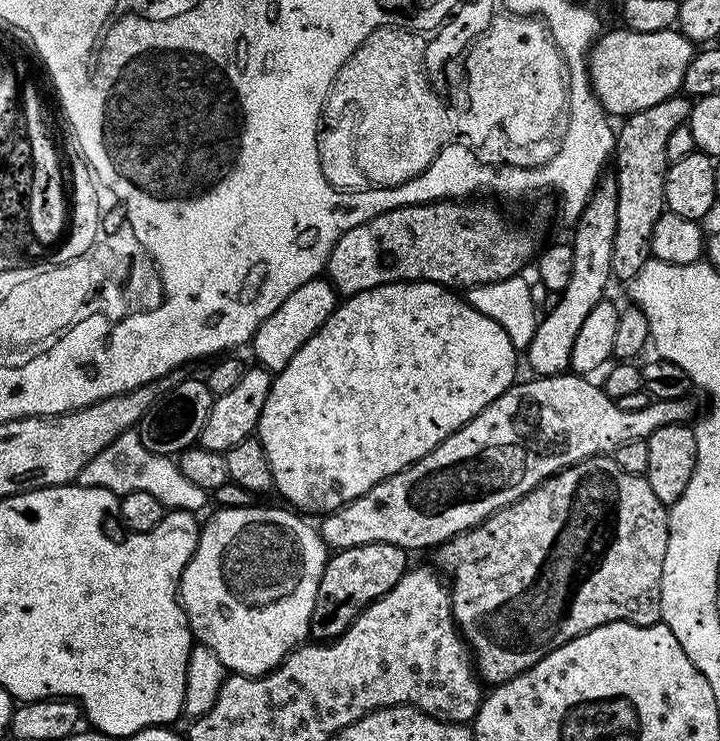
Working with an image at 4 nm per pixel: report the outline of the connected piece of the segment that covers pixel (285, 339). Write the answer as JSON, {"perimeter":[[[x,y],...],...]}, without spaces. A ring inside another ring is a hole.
{"perimeter":[[[317,278],[310,282],[302,282],[266,322],[262,322],[256,327],[256,333],[252,335],[250,349],[256,355],[255,363],[261,368],[265,368],[270,373],[278,373],[284,369],[286,362],[302,350],[302,346],[310,339],[318,329],[324,325],[326,318],[336,308],[338,303],[338,293],[327,279]]]}

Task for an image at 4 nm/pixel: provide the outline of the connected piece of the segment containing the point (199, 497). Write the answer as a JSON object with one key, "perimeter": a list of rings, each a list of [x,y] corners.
{"perimeter":[[[129,434],[114,438],[102,454],[94,454],[86,466],[77,474],[75,483],[81,484],[83,488],[108,488],[111,492],[123,494],[130,492],[145,492],[154,494],[158,502],[166,510],[175,510],[178,512],[199,513],[199,508],[207,500],[210,500],[209,493],[202,490],[202,486],[197,486],[182,474],[179,463],[173,457],[159,456],[146,446],[142,446],[142,438],[138,434]]]}

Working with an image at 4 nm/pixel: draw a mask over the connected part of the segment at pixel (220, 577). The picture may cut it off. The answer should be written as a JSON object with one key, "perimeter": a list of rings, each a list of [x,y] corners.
{"perimeter":[[[284,508],[216,510],[208,521],[203,521],[198,546],[180,576],[178,595],[193,637],[214,650],[224,669],[237,676],[265,676],[273,672],[309,635],[314,598],[330,549],[303,515]]]}

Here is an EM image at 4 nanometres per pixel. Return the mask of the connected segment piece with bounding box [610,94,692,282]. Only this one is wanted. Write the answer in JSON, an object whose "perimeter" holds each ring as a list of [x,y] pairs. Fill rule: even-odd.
{"perimeter":[[[677,94],[650,106],[650,110],[638,110],[619,125],[614,136],[614,164],[616,160],[616,185],[618,186],[618,227],[614,229],[614,250],[610,257],[613,277],[617,281],[631,282],[646,266],[652,256],[654,222],[666,210],[664,206],[664,183],[669,162],[666,158],[666,138],[674,126],[682,126],[692,113],[689,97]]]}

